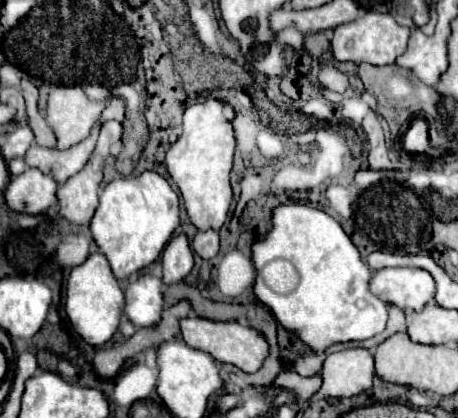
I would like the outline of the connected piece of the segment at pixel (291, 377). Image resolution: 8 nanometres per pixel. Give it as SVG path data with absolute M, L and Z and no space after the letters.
M284 370L276 376L274 380L276 386L280 388L288 388L298 402L308 402L320 388L322 378L320 376L312 376L312 378L304 378L300 374L296 374L294 370Z

